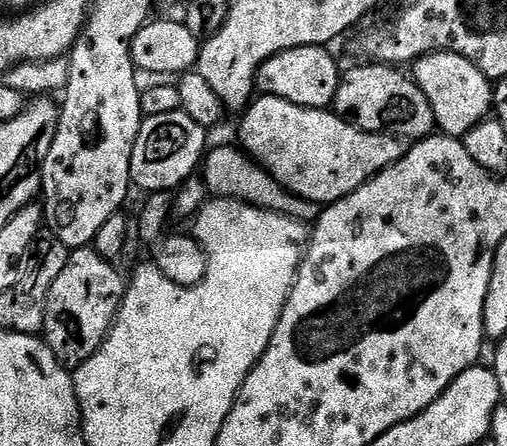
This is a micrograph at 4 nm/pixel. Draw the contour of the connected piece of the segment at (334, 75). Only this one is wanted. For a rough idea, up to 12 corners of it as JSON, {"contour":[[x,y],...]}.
{"contour":[[321,45],[276,54],[258,68],[257,92],[330,109],[338,61]]}

